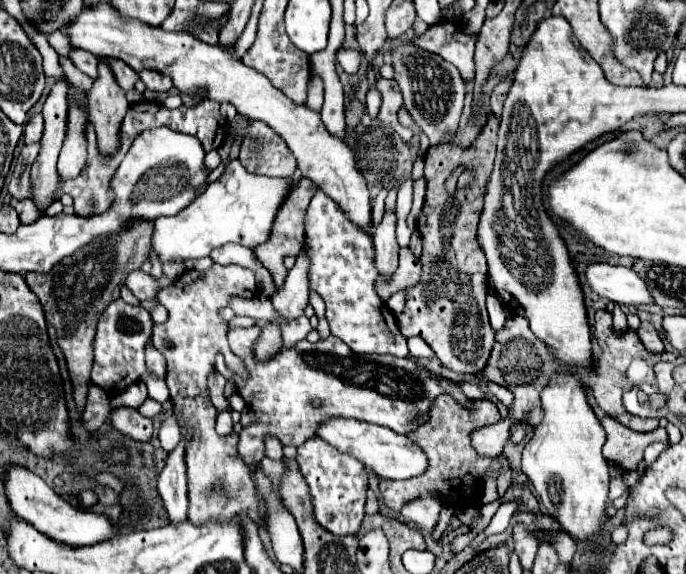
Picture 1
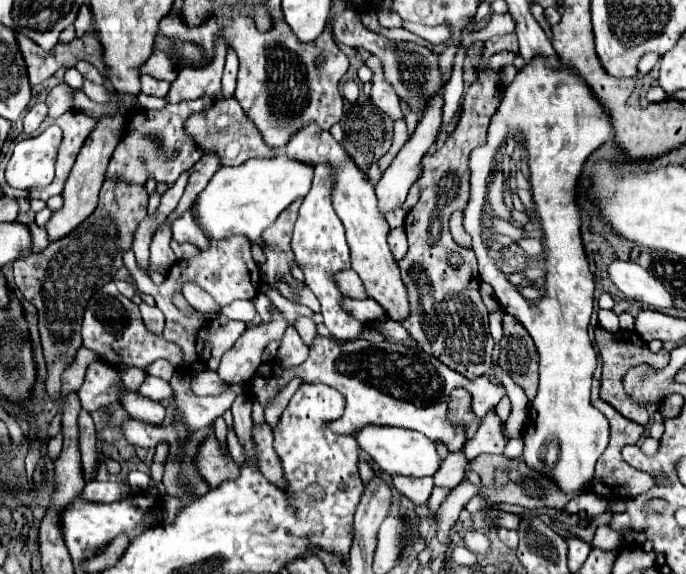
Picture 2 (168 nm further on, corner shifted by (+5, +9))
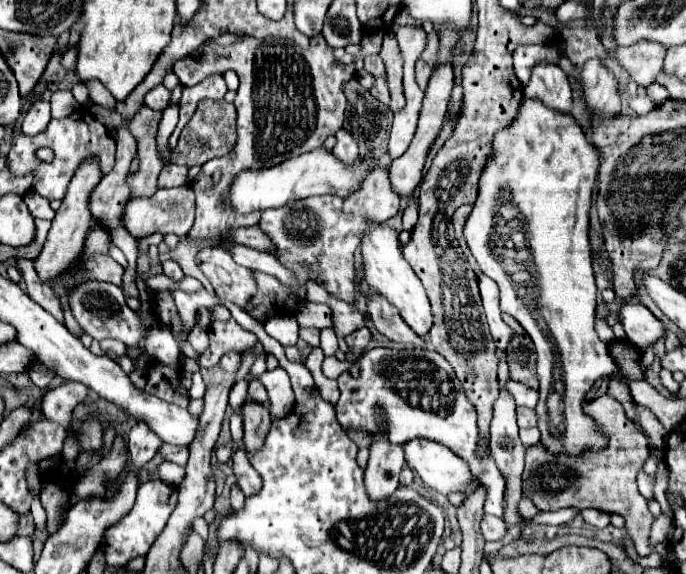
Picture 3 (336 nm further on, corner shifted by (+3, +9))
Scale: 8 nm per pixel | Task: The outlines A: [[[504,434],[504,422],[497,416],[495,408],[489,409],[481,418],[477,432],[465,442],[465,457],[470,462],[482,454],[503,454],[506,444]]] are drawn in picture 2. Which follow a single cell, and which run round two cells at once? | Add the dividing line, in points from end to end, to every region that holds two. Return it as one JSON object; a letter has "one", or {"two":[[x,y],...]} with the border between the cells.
{"A":"one"}

